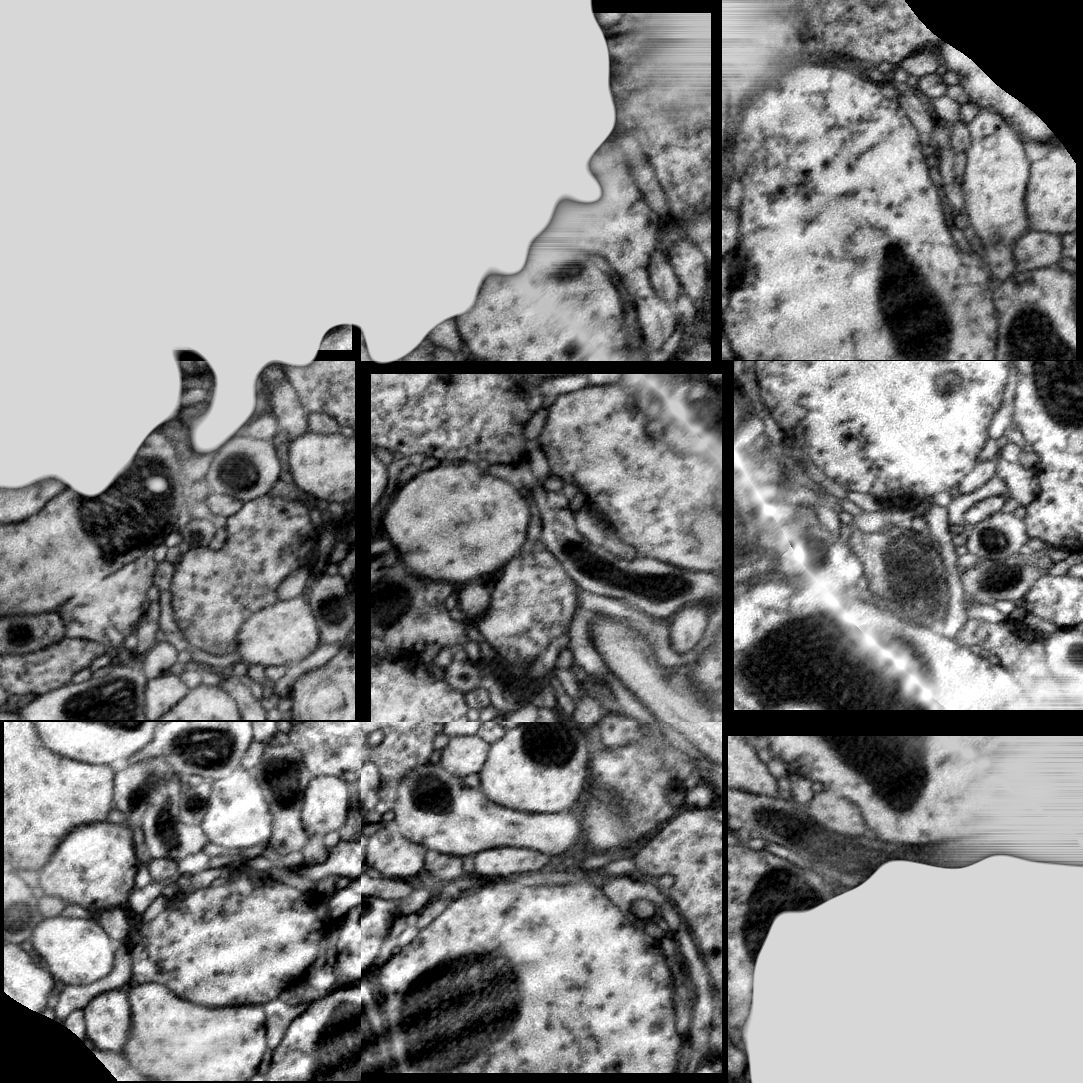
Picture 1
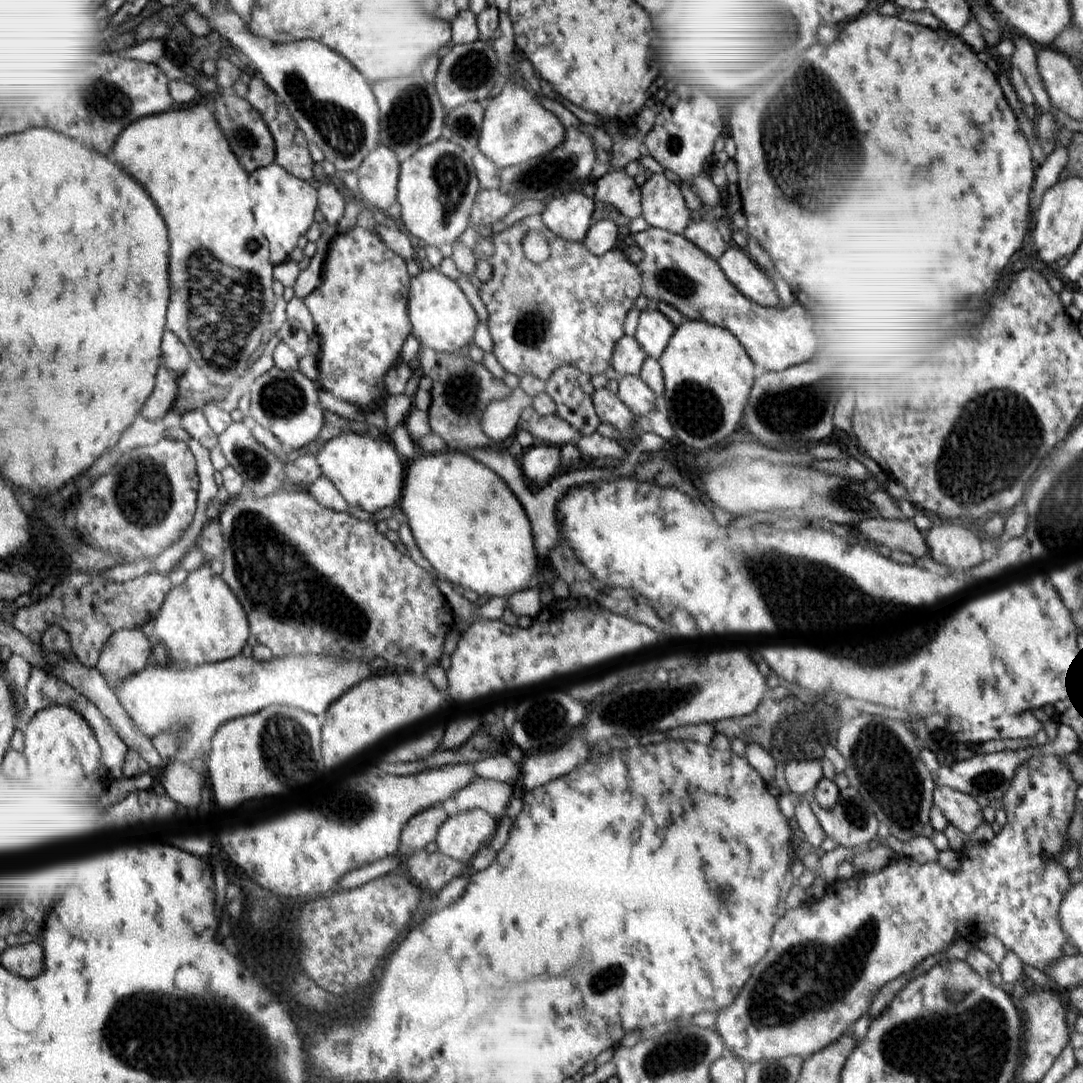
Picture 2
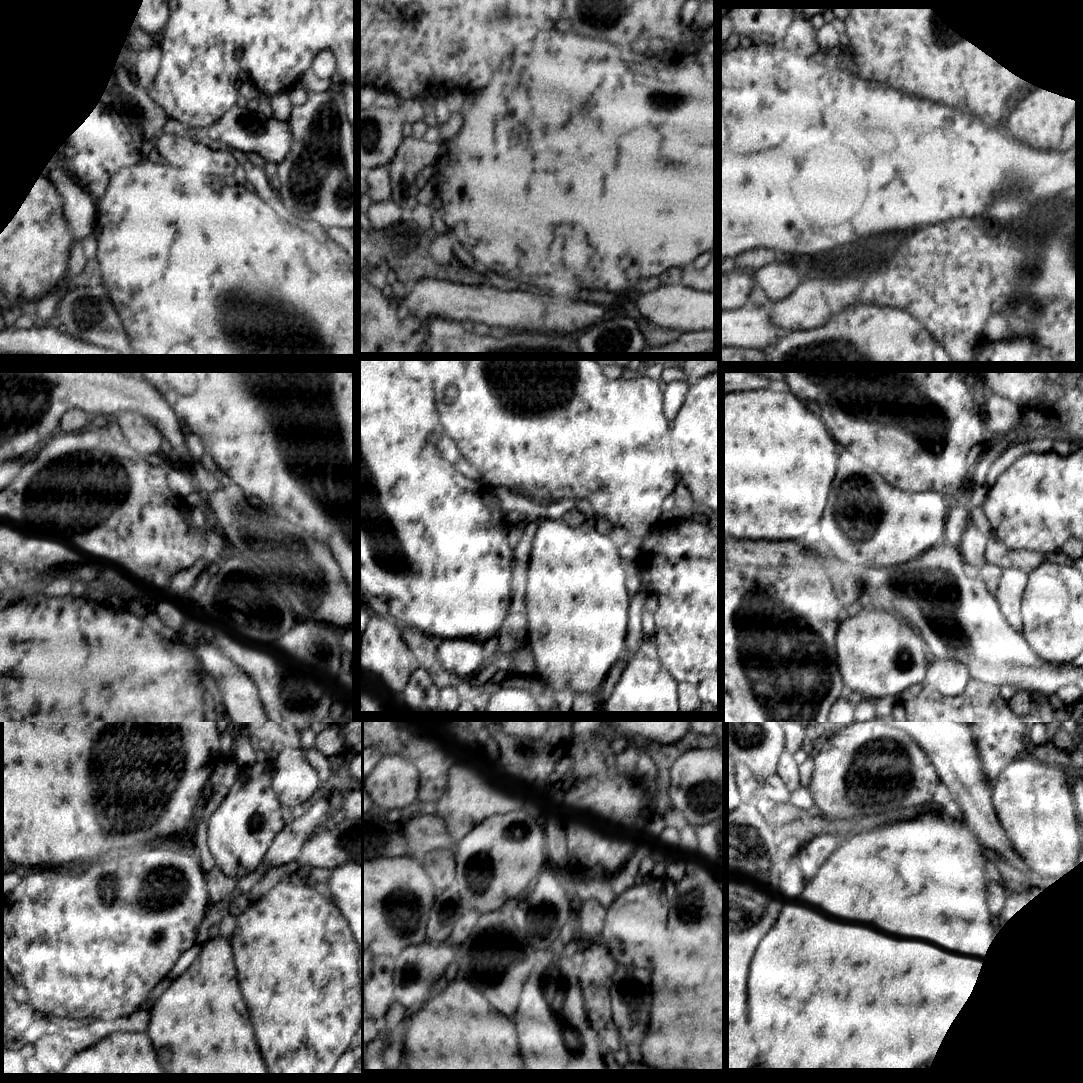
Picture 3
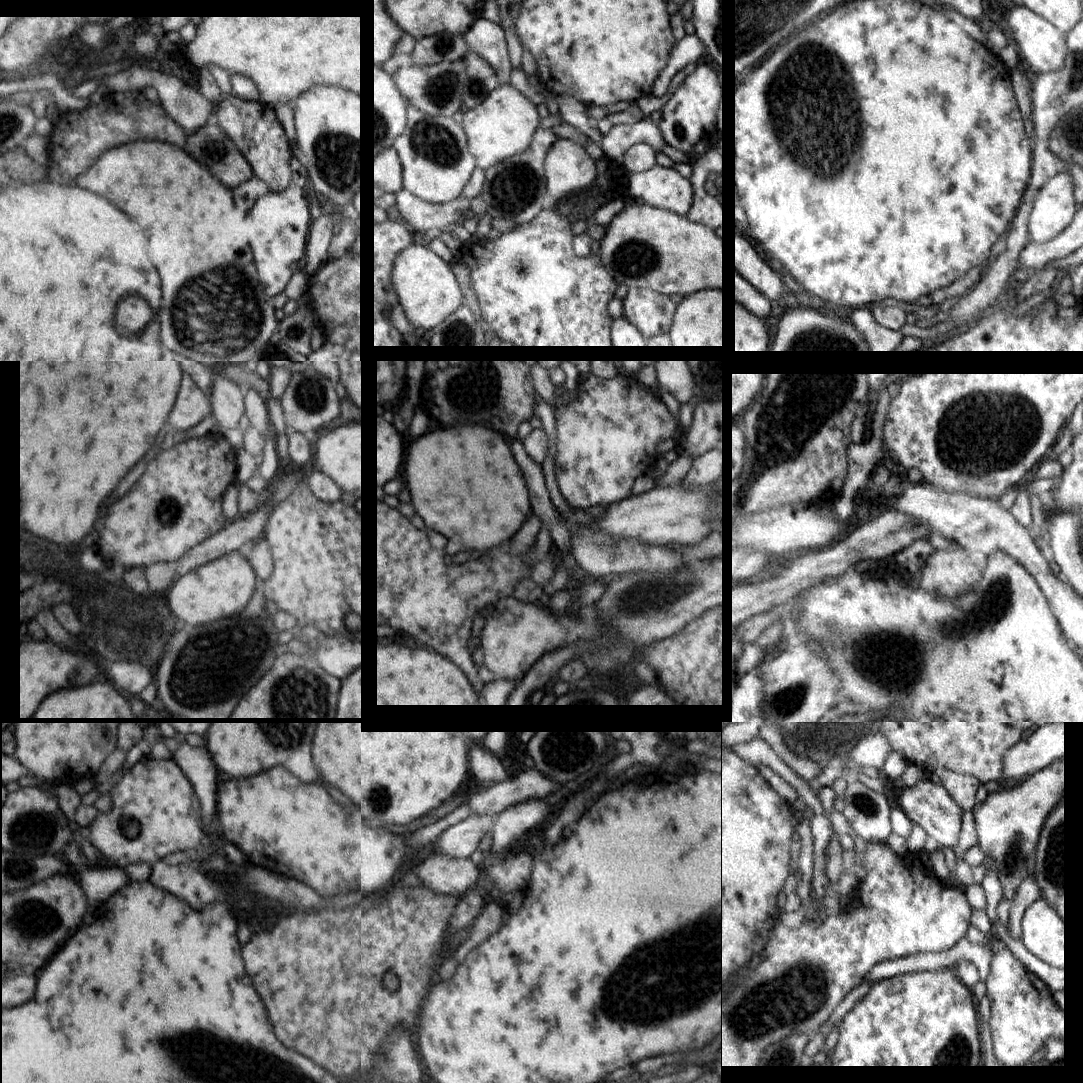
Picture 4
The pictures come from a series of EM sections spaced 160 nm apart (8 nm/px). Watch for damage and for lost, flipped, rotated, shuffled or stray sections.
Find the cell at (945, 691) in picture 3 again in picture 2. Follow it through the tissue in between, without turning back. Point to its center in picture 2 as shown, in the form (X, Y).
(125, 653)

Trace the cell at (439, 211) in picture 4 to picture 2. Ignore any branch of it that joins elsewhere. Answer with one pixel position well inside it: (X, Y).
(491, 207)

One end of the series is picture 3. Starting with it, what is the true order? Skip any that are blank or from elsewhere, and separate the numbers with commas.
3, 2, 1, 4

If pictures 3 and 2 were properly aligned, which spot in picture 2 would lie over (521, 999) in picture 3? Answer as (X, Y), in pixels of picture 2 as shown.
(363, 92)

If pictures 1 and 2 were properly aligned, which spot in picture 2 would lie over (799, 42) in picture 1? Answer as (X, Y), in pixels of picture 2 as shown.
(397, 1074)

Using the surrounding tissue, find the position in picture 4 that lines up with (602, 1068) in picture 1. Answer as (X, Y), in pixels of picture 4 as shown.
(965, 170)

